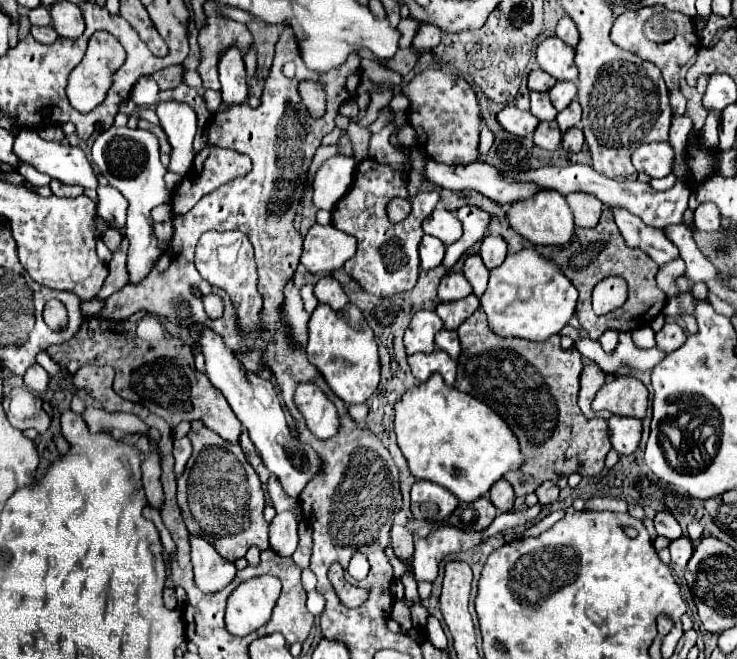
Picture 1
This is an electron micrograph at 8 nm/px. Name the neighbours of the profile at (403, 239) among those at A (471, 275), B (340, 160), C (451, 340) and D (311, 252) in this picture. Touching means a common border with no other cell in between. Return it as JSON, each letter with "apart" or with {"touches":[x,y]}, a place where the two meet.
{"A":"apart","B":{"touches":[348,189]},"C":"apart","D":{"touches":[349,235]}}

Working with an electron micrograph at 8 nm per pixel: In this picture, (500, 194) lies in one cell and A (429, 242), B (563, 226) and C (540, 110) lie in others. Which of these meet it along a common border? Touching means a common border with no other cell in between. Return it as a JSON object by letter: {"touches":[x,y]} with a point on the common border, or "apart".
{"A":"apart","B":{"touches":[525,198]},"C":"apart"}

